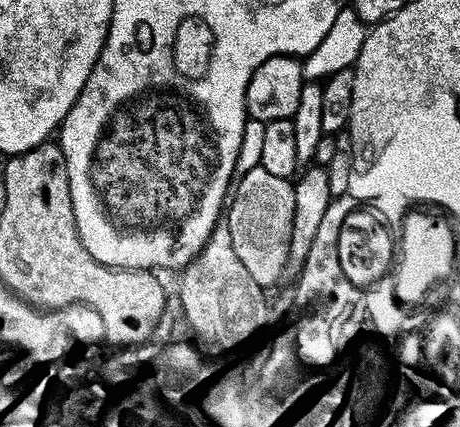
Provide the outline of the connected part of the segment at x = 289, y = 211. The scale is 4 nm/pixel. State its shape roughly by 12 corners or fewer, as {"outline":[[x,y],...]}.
{"outline":[[254,166],[228,204],[228,239],[260,287],[285,274],[293,181]]}

